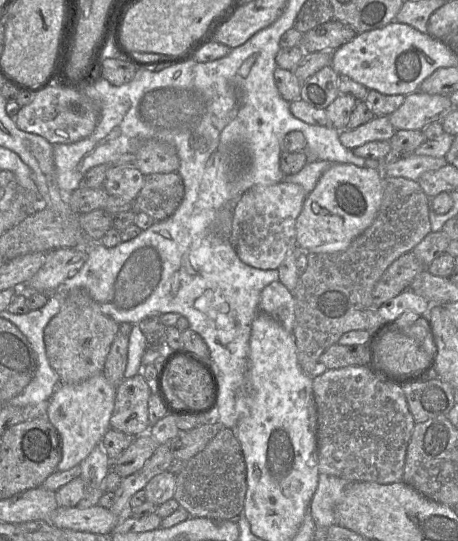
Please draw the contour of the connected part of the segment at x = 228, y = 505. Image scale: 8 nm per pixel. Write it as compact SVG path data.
M223 427L203 450L182 465L172 499L191 517L235 521L244 514L246 490L246 463L240 442L235 429Z

